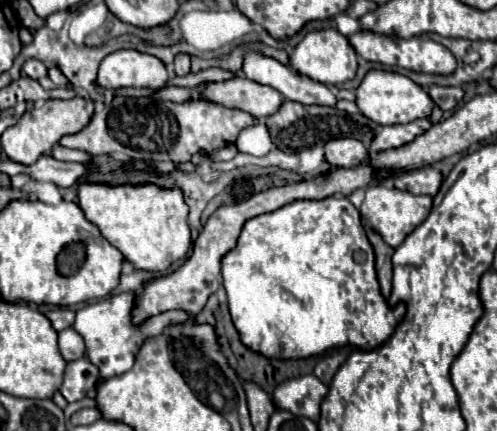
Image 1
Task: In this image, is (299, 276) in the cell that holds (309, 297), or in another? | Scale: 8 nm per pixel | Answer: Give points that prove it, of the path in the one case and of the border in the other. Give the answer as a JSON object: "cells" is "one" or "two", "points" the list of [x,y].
{"cells":"one","points":[[301,288]]}

